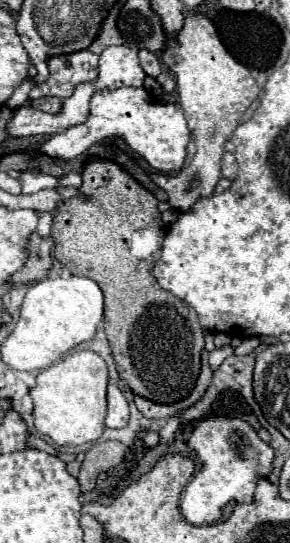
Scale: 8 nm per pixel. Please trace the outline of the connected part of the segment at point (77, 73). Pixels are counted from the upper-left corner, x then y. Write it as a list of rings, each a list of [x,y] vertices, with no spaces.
[[[78,51],[72,55],[52,57],[48,61],[50,79],[34,85],[30,91],[30,99],[56,95],[60,99],[70,97],[78,83],[96,81],[98,79],[98,55],[92,51]]]

